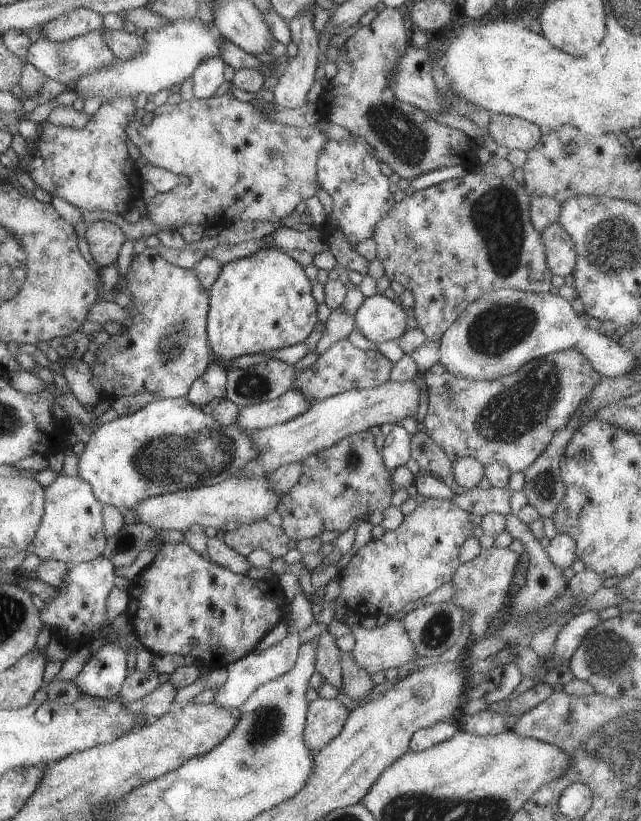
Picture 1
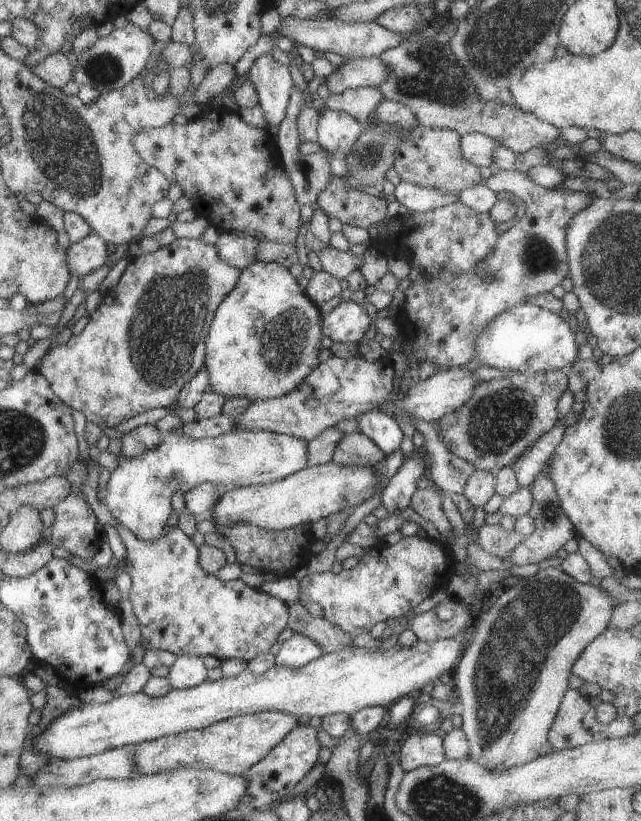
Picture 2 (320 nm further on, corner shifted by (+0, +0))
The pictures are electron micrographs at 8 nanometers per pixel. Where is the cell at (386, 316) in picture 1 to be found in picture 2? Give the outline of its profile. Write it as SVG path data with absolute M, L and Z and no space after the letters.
M341 301L320 320L320 332L333 342L357 343L373 324L362 303Z

